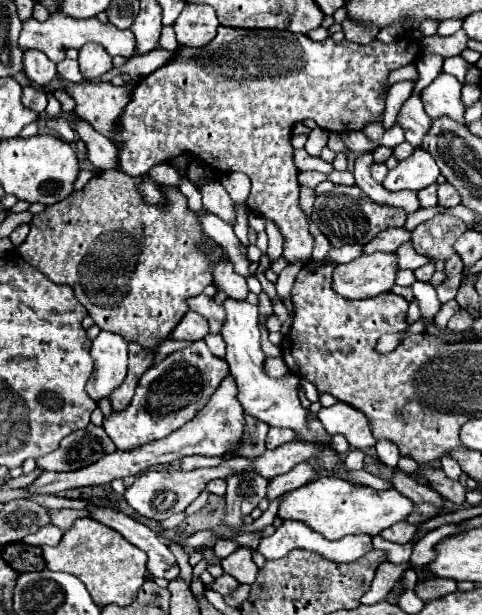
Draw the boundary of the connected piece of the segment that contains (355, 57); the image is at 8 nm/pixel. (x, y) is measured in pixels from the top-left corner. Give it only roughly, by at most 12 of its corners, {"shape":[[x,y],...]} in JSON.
{"shape":[[220,26],[134,88],[120,168],[192,154],[312,258],[290,144],[384,114],[410,36]]}

